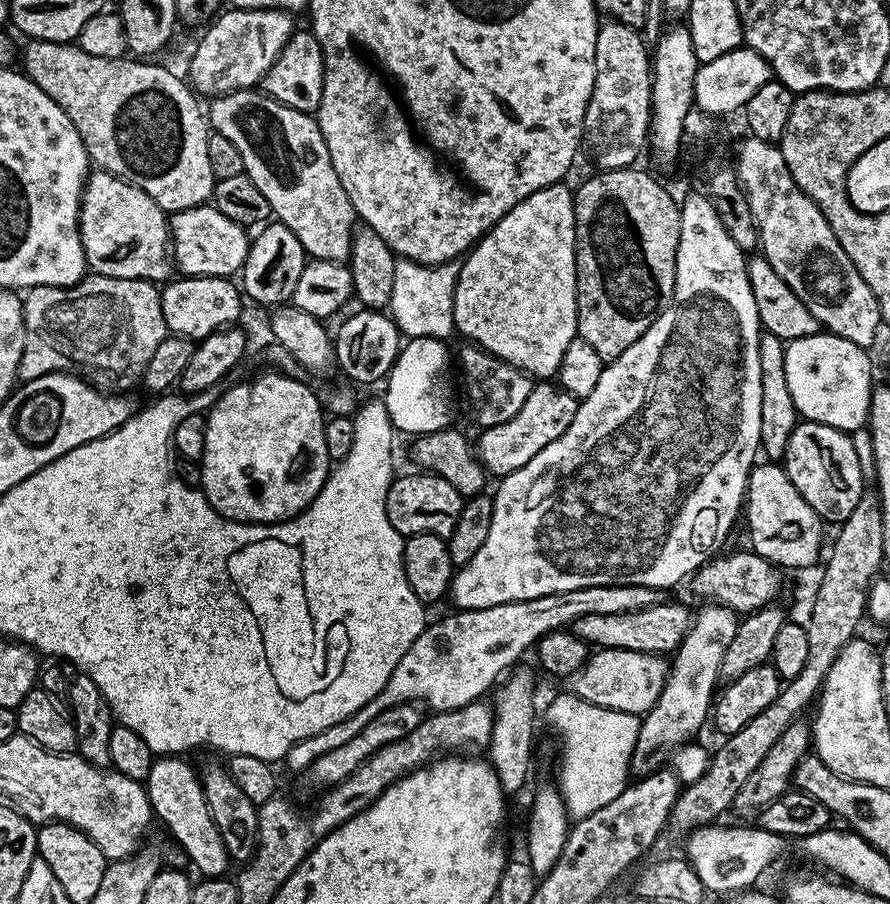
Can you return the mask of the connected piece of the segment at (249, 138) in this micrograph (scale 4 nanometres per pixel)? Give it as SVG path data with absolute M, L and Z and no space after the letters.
M251 88L217 95L211 102L206 108L211 131L234 142L238 154L242 154L244 175L262 190L272 216L294 230L294 238L302 242L311 259L347 261L358 217L346 190L342 190L342 182L338 182L315 115L294 110Z

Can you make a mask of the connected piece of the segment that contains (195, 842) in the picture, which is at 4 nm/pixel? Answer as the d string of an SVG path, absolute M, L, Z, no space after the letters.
M176 754L153 759L146 787L155 819L161 820L172 831L172 836L180 843L181 850L192 859L193 866L201 872L199 875L204 878L224 876L230 857L226 842L222 842L222 834L218 834L218 826L210 814L204 785L197 769L195 772L184 758Z

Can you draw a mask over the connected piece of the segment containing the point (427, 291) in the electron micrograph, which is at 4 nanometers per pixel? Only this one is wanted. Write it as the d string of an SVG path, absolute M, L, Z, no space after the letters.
M461 257L435 265L414 263L412 260L403 258L397 259L388 312L401 335L409 339L434 337L443 340L449 339L450 334L453 335L455 331L453 296L462 264Z

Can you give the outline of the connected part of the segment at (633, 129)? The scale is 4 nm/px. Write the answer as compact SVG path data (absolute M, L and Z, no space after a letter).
M613 20L605 21L599 30L595 40L595 82L594 91L590 96L590 102L587 103L586 114L583 116L583 134L581 136L581 147L584 154L596 164L596 168L601 171L610 169L622 169L635 165L637 158L642 150L645 151L648 141L649 122L652 116L652 76L651 76L651 55L650 50L645 46L641 33L628 24L618 23Z

